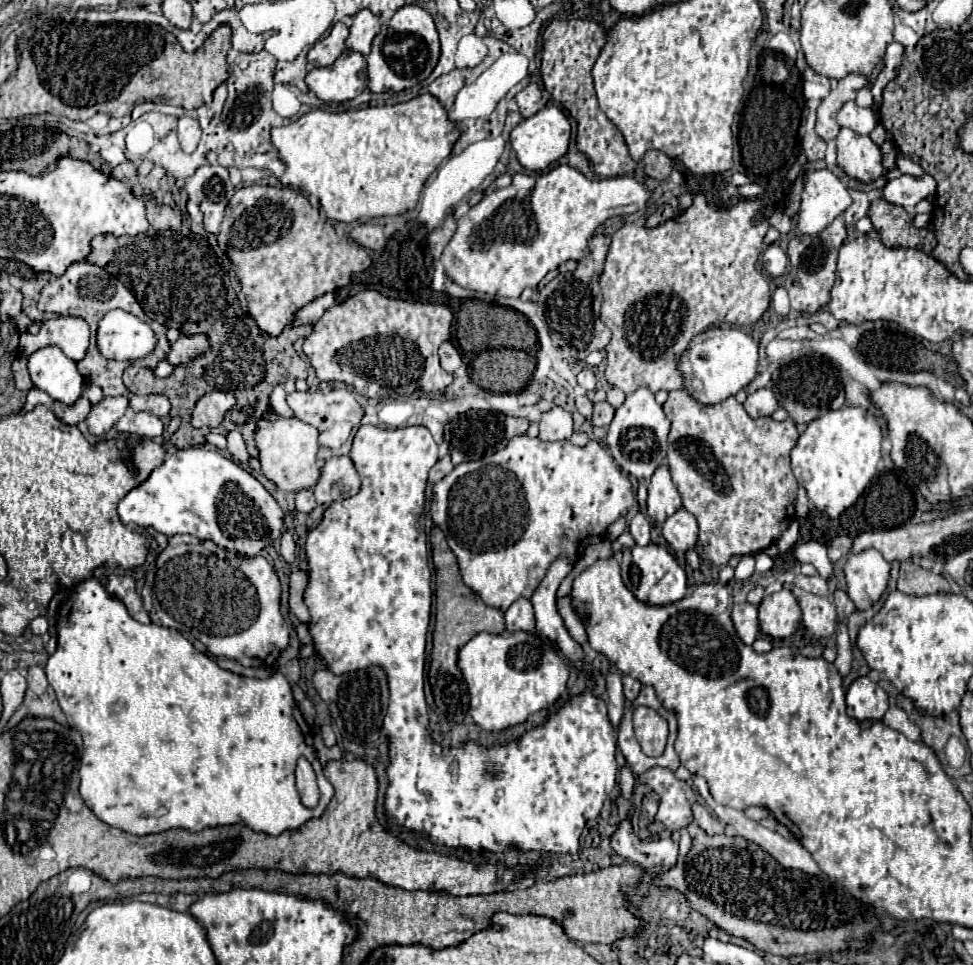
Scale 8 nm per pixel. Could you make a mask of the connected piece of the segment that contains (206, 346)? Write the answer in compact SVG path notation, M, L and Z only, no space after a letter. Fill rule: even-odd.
M190 335L190 337L180 337L176 343L172 343L172 349L168 353L168 361L172 365L188 365L190 359L204 355L210 351L210 341L206 335Z

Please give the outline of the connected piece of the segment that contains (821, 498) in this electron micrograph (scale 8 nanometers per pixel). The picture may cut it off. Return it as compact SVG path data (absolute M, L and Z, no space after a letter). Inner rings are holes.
M846 405L838 411L828 411L814 419L806 431L798 437L792 453L792 473L798 483L806 489L808 499L816 509L824 511L828 517L838 519L878 473L882 445L882 429L874 415L866 409Z

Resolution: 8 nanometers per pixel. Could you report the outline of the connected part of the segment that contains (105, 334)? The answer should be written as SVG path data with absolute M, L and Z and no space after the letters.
M112 309L98 321L98 351L106 359L134 361L154 351L158 339L148 323L136 315Z

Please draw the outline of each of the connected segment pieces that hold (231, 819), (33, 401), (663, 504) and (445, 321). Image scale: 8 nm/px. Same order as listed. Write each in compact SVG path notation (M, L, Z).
M90 577L74 589L70 589L68 599L58 609L58 647L48 657L46 663L46 677L52 689L56 691L56 697L60 701L62 711L66 717L70 717L70 725L82 735L84 739L84 755L80 765L80 795L84 803L96 813L98 819L104 823L118 827L122 831L128 831L132 835L150 835L160 833L166 829L188 829L188 831L202 831L206 827L218 827L218 825L246 825L252 831L262 831L268 835L280 835L282 831L296 831L302 827L302 823L316 819L324 813L328 807L332 795L326 795L322 803L318 803L316 809L308 809L302 805L296 785L294 785L294 767L298 757L308 755L314 757L312 749L312 729L306 725L294 697L290 683L286 677L272 669L272 675L266 679L254 679L254 677L242 677L232 671L226 671L218 667L208 655L200 653L190 641L186 641L176 629L160 627L160 625L144 625L134 621L124 603L110 597L106 589L98 583L98 579Z
M34 387L28 395L26 395L26 401L24 401L24 405L22 405L22 409L18 411L18 415L22 415L22 413L28 413L28 411L32 411L38 403L42 403L42 405L46 405L46 407L50 407L52 405L52 397L50 395L46 395L44 391L40 391L38 387Z
M660 465L648 483L648 517L656 523L664 523L674 511L682 507L678 489L670 477L668 465Z
M366 289L344 303L330 307L324 311L322 319L314 325L314 331L304 341L304 353L310 359L312 367L320 381L344 383L354 387L364 397L392 397L392 395L412 395L414 391L444 391L452 383L452 375L440 367L438 347L448 341L452 325L452 311L439 303L418 303L418 301L402 301L380 295L378 291Z

